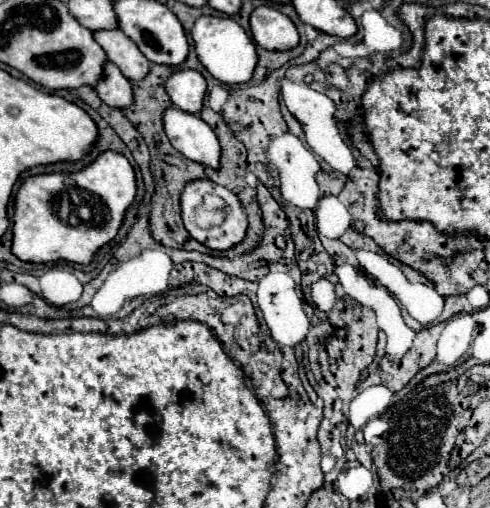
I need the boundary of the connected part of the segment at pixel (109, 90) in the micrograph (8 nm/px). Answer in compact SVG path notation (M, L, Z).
M107 62L105 74L103 74L103 78L95 90L97 90L99 98L111 108L123 110L123 108L133 104L131 82L121 74L121 70L113 62Z

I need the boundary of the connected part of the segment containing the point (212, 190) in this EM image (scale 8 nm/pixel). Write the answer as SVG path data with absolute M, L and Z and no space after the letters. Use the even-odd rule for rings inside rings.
M195 180L185 186L181 194L181 216L187 232L211 250L229 250L239 244L247 232L247 214L239 198L211 180Z

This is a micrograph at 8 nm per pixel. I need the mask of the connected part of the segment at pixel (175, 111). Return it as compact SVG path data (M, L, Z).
M167 108L163 114L163 124L169 142L189 160L217 168L221 158L221 146L211 130L197 114L187 114L179 108Z

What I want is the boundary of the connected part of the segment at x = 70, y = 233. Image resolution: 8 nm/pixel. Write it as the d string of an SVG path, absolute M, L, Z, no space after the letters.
M103 152L93 164L73 174L31 176L21 184L15 198L13 254L23 262L35 264L55 260L91 264L97 250L117 236L135 196L135 170L117 152Z

